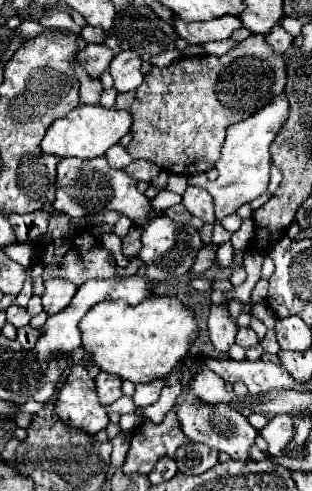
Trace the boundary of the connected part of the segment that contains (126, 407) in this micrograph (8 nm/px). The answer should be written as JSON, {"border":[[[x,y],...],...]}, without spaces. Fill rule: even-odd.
{"border":[[[123,396],[121,400],[117,400],[117,402],[113,402],[111,406],[107,406],[107,410],[119,412],[119,414],[131,414],[131,412],[135,412],[135,410],[137,410],[137,406],[133,404],[133,398]]]}

